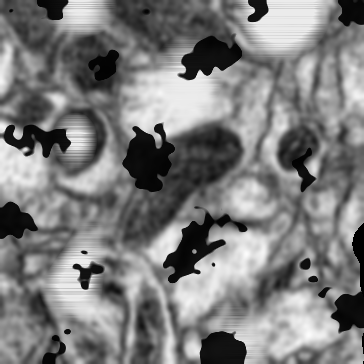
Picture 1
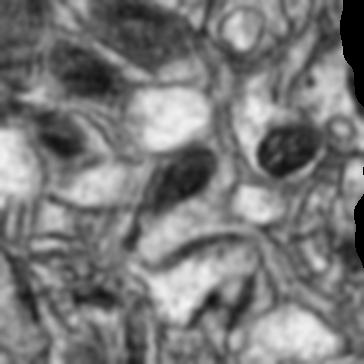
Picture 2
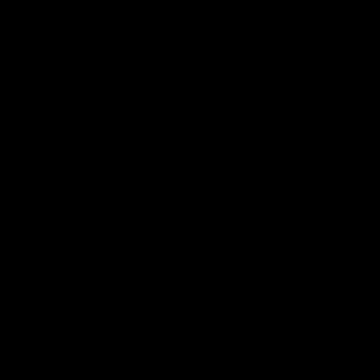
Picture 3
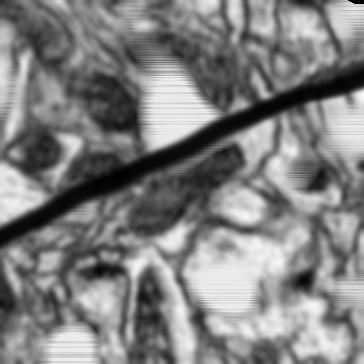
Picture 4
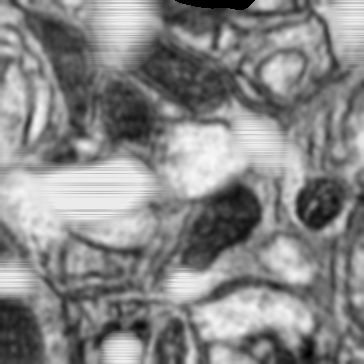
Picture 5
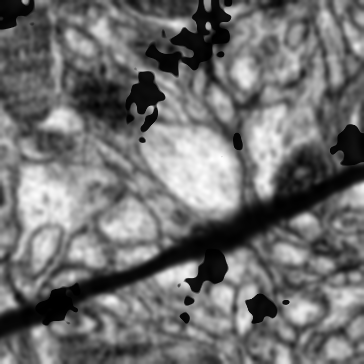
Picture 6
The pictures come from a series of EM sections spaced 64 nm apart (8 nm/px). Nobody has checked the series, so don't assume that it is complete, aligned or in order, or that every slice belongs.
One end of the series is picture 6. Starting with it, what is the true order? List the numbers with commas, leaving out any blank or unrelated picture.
6, 2, 5, 1, 4

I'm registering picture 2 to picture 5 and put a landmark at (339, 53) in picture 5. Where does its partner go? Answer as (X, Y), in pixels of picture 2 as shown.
(293, 15)

